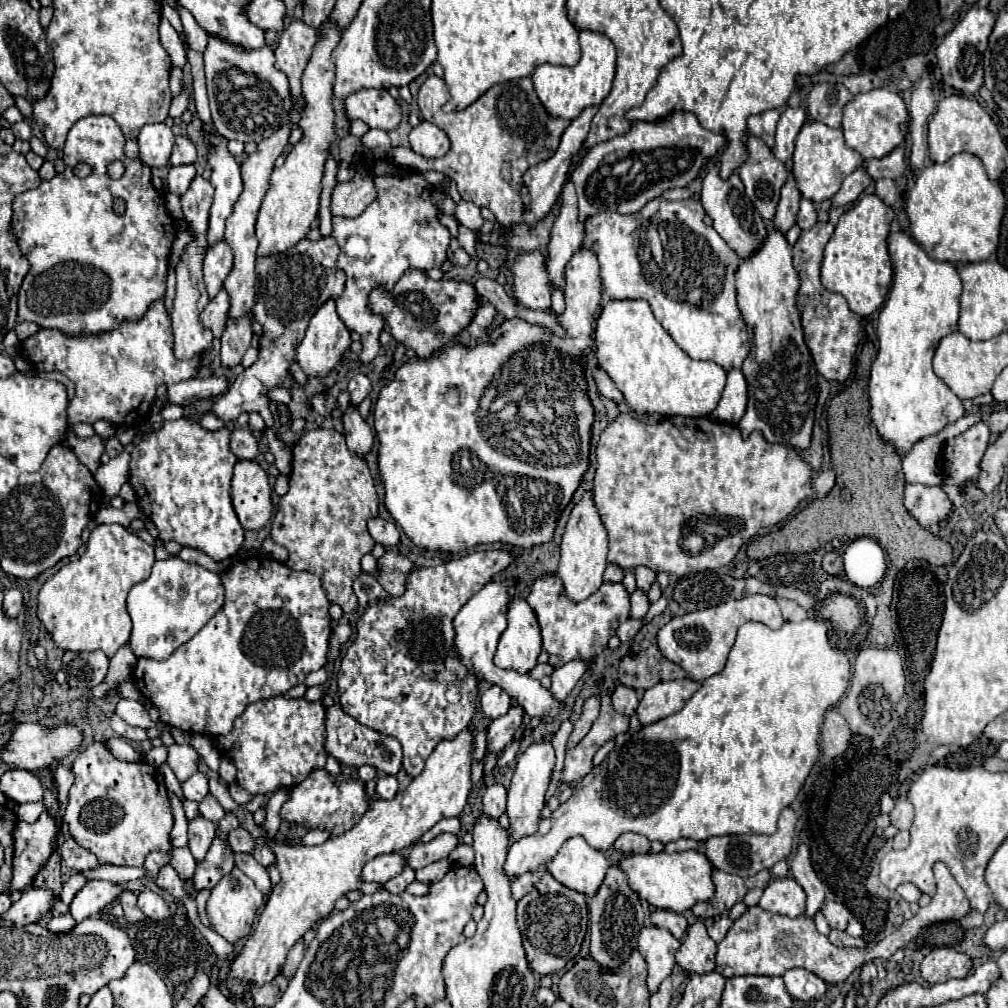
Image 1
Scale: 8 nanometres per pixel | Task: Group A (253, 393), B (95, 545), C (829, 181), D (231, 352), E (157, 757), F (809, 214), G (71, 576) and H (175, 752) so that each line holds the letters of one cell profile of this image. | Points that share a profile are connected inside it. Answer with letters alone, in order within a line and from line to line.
A
B G
C
D
E
F
H

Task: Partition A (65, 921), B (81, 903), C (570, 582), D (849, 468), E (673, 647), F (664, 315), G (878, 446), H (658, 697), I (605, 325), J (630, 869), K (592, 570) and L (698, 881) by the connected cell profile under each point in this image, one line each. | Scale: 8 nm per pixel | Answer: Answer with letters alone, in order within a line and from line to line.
A
B
C K
D G
E
F
H
I
J L

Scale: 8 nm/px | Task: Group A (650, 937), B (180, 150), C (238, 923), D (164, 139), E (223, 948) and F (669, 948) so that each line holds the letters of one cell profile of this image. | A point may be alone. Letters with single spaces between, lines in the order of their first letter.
A F
B
C
D
E

